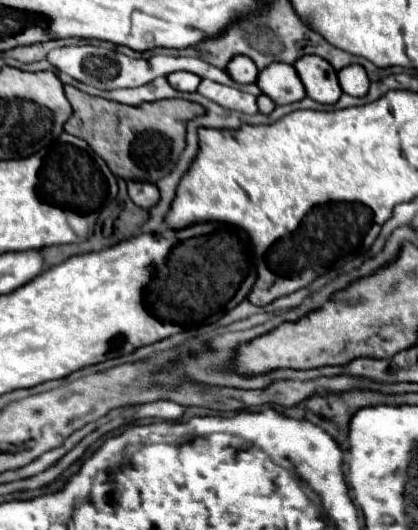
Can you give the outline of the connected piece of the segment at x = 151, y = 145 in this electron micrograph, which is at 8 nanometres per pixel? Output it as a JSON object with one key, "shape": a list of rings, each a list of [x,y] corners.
{"shape":[[[64,85],[64,95],[72,105],[72,117],[66,121],[64,131],[84,139],[88,147],[106,161],[114,177],[120,177],[124,181],[132,179],[156,183],[158,179],[168,175],[184,149],[186,123],[192,117],[204,113],[202,105],[186,99],[160,99],[142,103],[138,107],[128,107],[86,95],[70,85]]]}

